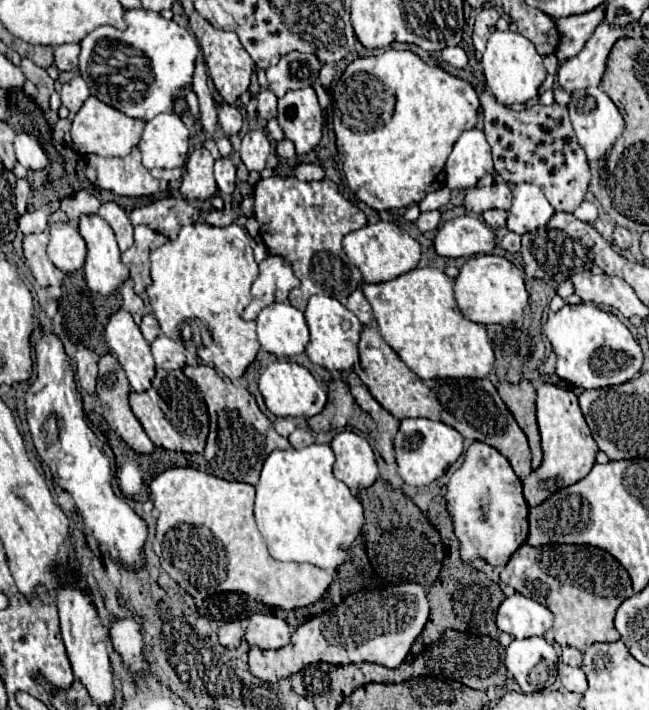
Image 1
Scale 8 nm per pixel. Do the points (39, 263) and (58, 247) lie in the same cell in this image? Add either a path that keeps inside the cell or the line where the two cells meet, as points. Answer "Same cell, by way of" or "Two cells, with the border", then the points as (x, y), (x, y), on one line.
Two cells, with the border (49, 230), (50, 240), (46, 249), (49, 260), (51, 260), (51, 262), (53, 262), (53, 264), (66, 275)

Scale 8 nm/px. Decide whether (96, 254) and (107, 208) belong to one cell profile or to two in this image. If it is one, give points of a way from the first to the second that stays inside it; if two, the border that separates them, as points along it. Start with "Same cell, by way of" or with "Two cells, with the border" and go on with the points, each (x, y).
Two cells, with the border (97, 215), (103, 218), (113, 229), (117, 244), (122, 253)

